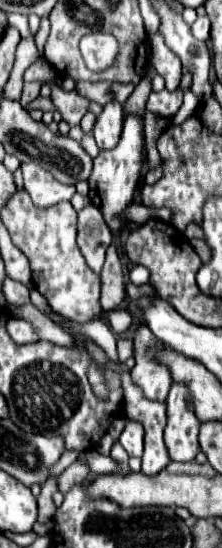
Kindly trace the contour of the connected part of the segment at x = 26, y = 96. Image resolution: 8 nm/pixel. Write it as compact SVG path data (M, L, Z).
M25 82L23 86L23 96L21 96L21 104L25 106L27 102L35 100L39 96L39 88L41 88L41 82Z

